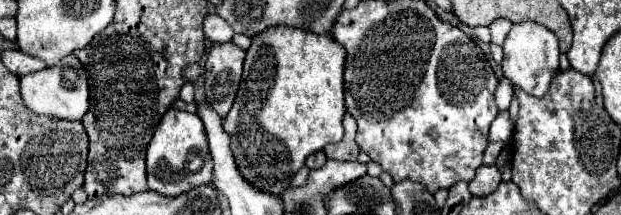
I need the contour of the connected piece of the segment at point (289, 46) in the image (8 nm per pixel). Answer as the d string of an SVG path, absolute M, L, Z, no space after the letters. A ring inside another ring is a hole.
M275 25L251 39L235 103L225 117L243 177L261 191L283 193L307 155L343 137L345 47L327 33Z

